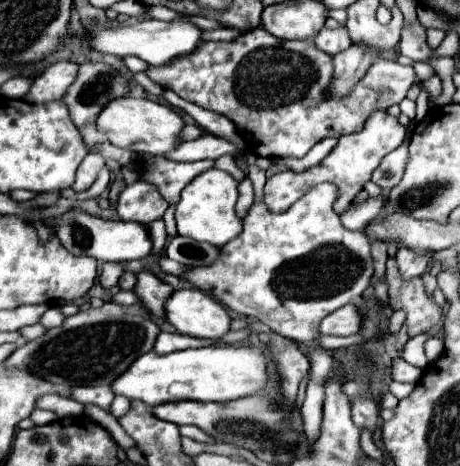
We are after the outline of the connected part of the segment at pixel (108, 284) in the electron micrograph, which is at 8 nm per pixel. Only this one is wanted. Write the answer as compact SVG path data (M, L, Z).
M104 262L102 274L100 274L100 284L104 288L114 288L122 274L124 274L124 266L120 262Z

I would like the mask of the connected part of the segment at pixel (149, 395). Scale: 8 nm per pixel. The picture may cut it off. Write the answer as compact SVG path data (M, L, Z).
M208 346L198 350L180 350L166 356L148 352L134 360L134 364L112 384L114 394L140 398L148 406L160 406L180 400L202 402L230 402L258 394L266 388L266 356L254 346Z

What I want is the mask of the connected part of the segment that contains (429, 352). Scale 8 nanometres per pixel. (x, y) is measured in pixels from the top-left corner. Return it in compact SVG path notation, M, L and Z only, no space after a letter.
M430 338L426 342L426 356L428 356L428 362L434 362L440 354L444 352L444 342L440 338Z

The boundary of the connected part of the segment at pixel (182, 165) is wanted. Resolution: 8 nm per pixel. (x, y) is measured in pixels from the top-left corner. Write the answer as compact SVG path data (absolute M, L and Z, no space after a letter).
M154 158L154 166L142 172L142 180L156 184L160 194L170 202L178 204L180 192L186 184L190 184L198 174L210 170L214 166L212 160L200 162L170 162L166 158Z

